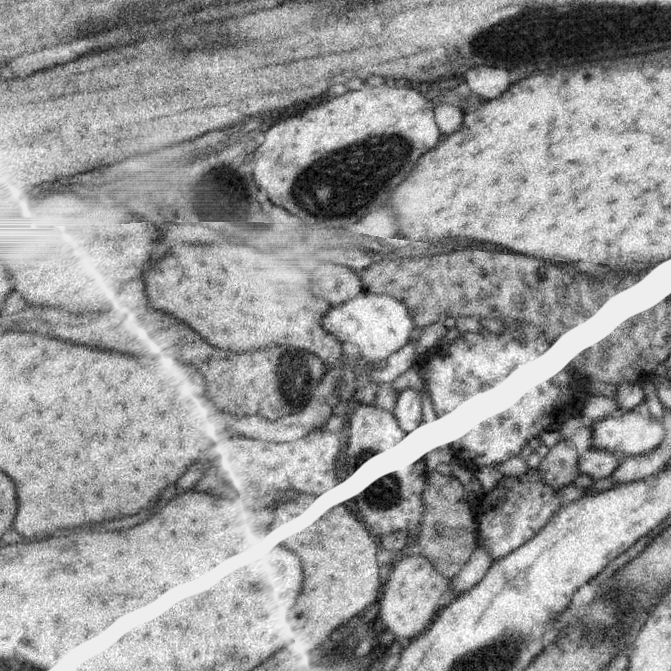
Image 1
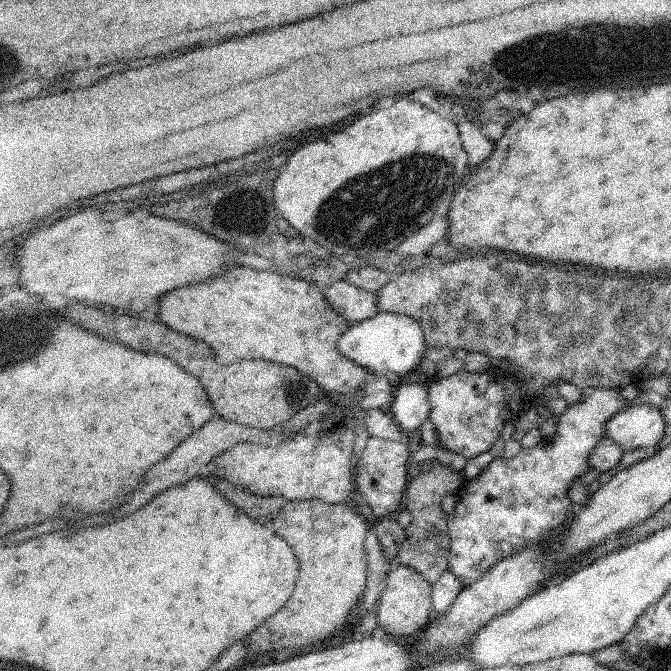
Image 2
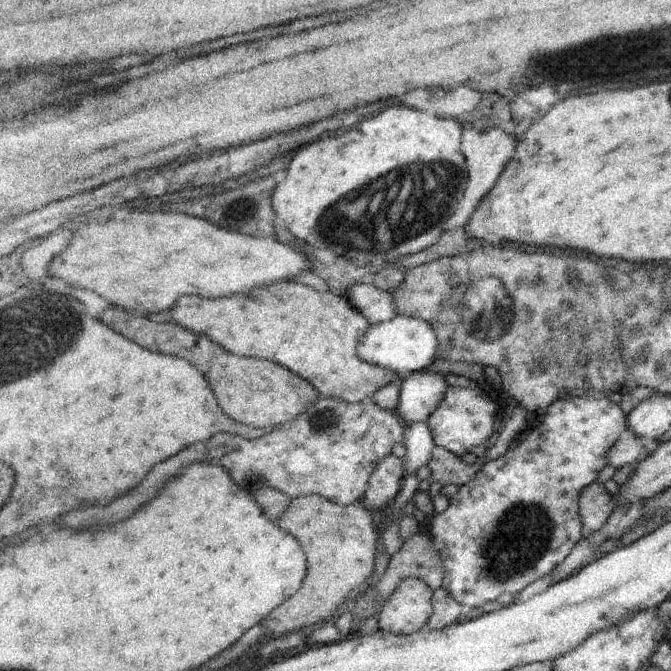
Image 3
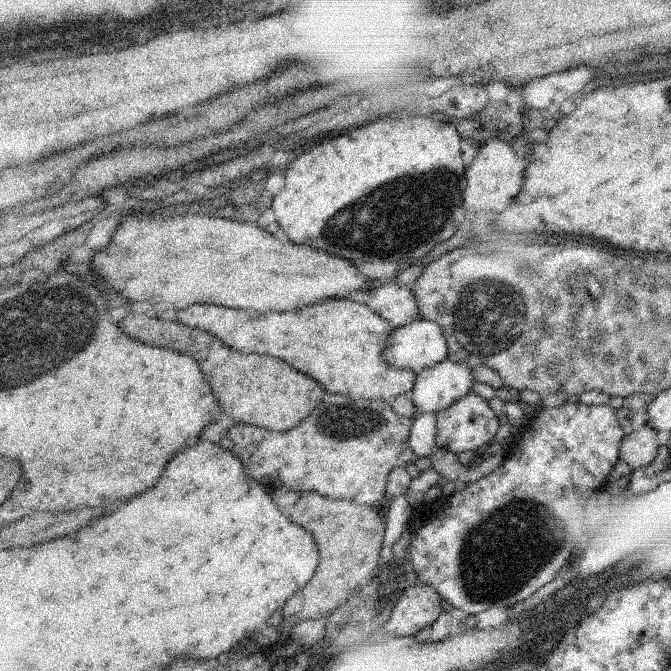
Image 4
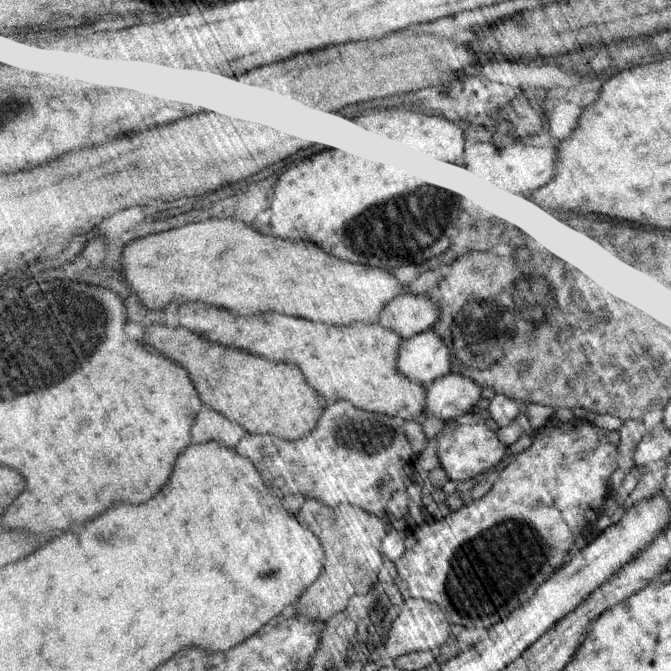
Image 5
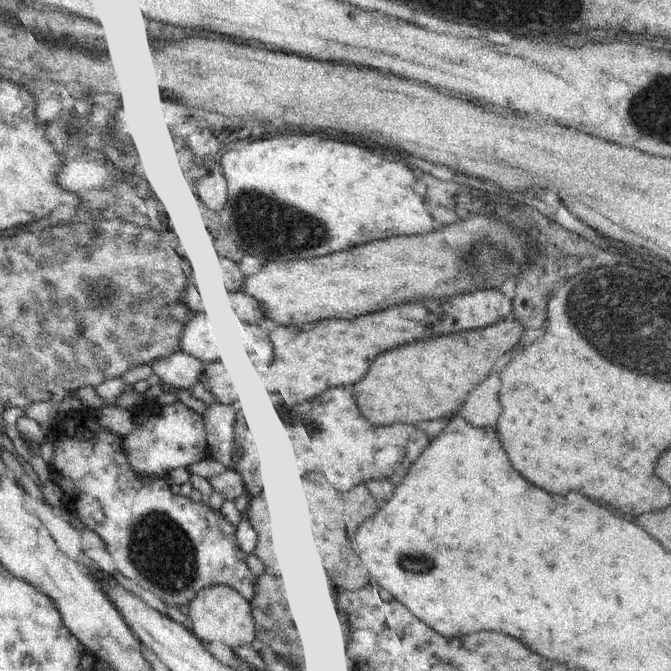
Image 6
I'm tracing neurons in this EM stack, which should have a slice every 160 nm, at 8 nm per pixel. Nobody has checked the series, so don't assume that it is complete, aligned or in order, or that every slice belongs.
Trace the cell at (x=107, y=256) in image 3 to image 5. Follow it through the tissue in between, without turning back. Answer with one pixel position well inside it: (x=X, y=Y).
(x=223, y=262)

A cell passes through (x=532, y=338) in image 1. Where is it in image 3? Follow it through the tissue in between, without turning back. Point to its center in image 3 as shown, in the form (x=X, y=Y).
(x=467, y=418)

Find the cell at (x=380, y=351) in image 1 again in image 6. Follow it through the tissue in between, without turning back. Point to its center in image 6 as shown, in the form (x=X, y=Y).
(x=206, y=337)

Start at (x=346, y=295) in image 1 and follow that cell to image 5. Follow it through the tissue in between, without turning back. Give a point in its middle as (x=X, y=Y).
(x=407, y=316)

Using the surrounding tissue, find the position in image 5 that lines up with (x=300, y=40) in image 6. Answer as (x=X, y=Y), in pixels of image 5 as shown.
(x=384, y=19)

